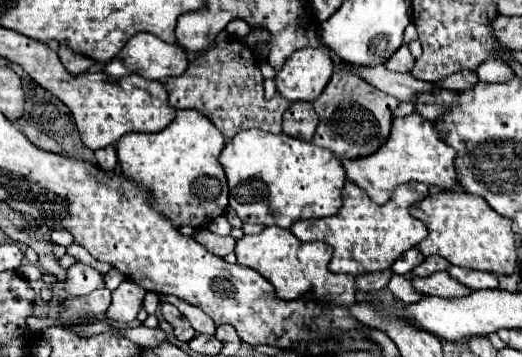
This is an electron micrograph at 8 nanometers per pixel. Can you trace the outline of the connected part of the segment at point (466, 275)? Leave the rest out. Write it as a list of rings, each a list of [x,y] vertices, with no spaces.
[[[451,265],[447,269],[447,273],[459,281],[461,285],[479,291],[479,289],[497,289],[497,277],[493,273],[485,273],[485,271],[473,271],[473,269],[463,269],[463,267],[455,267]]]

